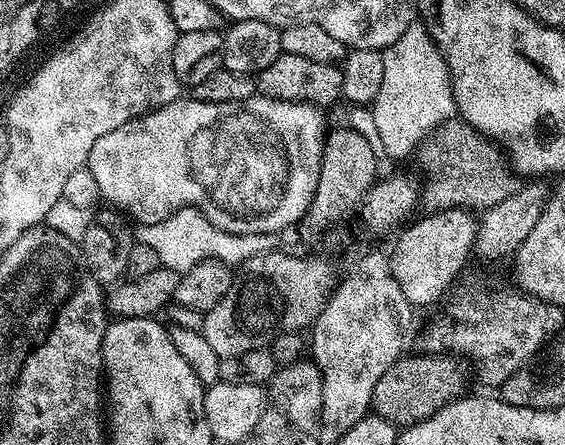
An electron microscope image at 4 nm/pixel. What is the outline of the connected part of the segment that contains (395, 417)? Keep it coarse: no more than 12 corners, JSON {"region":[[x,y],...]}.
{"region":[[439,354],[399,358],[373,388],[373,414],[406,428],[464,393]]}

